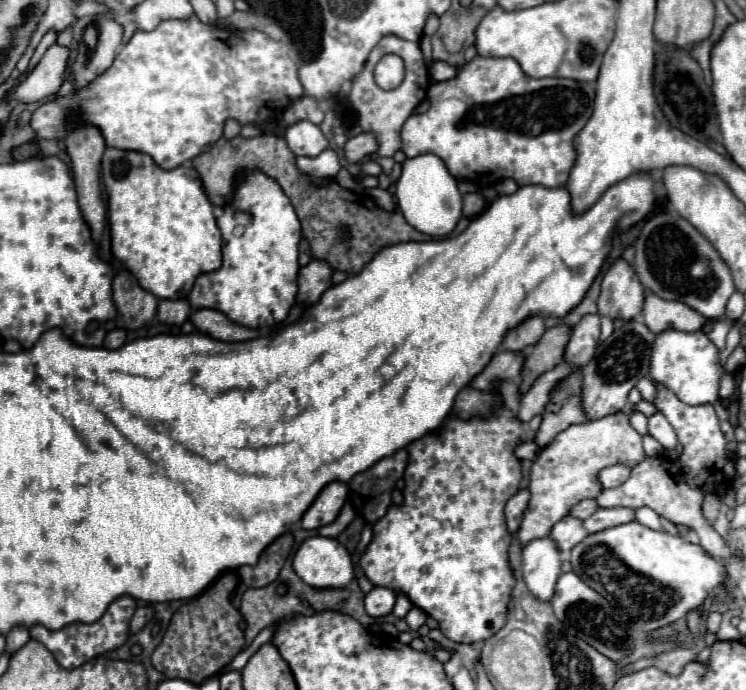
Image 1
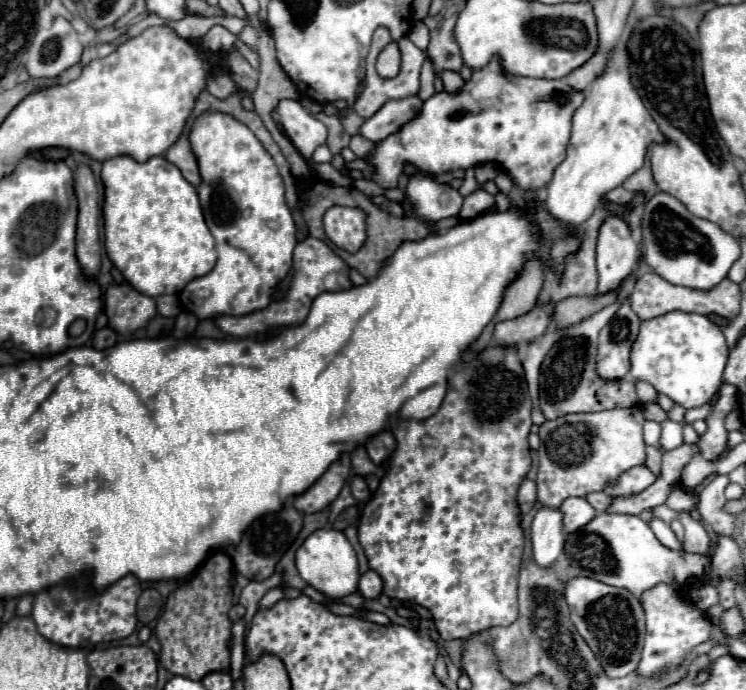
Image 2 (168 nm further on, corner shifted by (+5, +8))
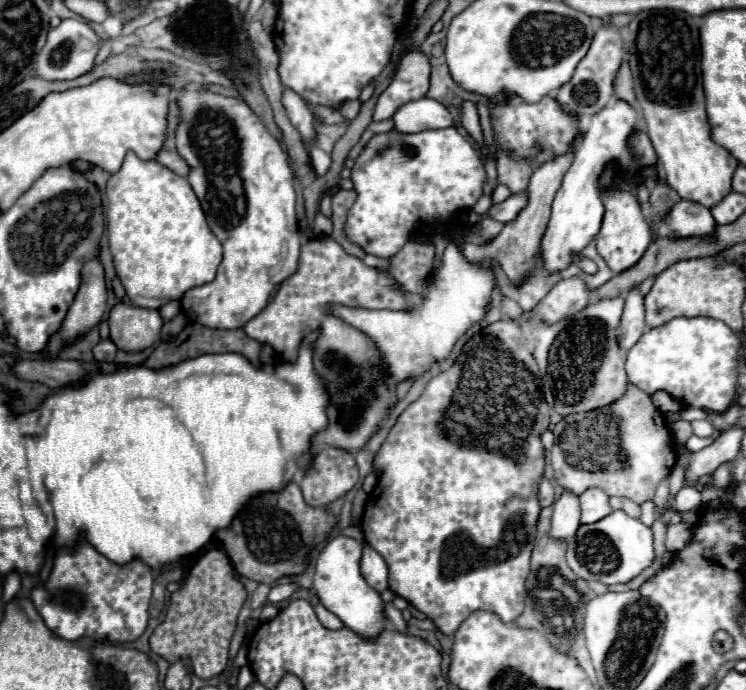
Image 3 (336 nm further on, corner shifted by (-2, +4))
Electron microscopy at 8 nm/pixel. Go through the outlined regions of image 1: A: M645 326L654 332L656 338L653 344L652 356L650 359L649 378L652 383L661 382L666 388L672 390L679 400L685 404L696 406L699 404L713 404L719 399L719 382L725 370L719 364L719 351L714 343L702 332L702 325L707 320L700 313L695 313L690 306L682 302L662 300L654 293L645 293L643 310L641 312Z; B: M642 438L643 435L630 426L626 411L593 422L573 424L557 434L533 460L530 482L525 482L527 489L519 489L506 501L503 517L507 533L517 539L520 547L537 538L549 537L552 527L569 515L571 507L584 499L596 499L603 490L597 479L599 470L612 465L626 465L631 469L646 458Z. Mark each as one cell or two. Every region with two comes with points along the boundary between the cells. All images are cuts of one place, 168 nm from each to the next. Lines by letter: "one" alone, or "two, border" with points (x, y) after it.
A: two, border (701, 329), (693, 332), (680, 329), (666, 329), (657, 335)
B: two, border (527, 488), (529, 498), (513, 537)

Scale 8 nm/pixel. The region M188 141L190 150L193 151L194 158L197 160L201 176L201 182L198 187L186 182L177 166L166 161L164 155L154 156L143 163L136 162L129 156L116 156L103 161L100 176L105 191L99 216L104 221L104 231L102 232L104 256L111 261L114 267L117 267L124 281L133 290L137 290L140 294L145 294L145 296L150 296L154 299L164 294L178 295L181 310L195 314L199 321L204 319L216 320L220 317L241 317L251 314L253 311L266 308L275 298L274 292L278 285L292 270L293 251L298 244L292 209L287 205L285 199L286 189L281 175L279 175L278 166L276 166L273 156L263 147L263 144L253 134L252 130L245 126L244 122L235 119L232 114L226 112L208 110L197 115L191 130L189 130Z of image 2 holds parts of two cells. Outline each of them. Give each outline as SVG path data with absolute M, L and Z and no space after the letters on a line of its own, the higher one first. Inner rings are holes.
M208 110L197 115L195 122L193 122L193 125L191 126L191 130L189 130L188 141L190 143L190 150L193 151L194 158L197 160L199 174L201 176L201 182L199 186L196 187L197 195L199 197L205 223L207 223L207 227L214 238L218 258L215 266L208 274L195 278L195 280L189 282L181 292L178 292L178 301L180 302L181 310L195 314L196 318L201 321L204 319L216 320L220 317L241 317L251 314L253 311L266 308L266 306L275 298L274 292L278 285L287 277L290 270L292 270L293 251L298 244L292 209L287 205L285 199L286 189L284 188L284 182L281 175L279 175L278 166L276 166L273 156L271 156L268 150L263 147L263 144L261 144L257 136L253 134L252 130L249 129L248 126L245 126L244 122L235 119L232 114L226 112Z
M164 155L143 163L129 156L116 156L103 161L100 176L105 190L99 215L104 221L104 256L117 267L133 290L154 299L164 294L178 295L189 282L213 269L218 253L205 223L196 187L186 182L177 166L166 161Z

